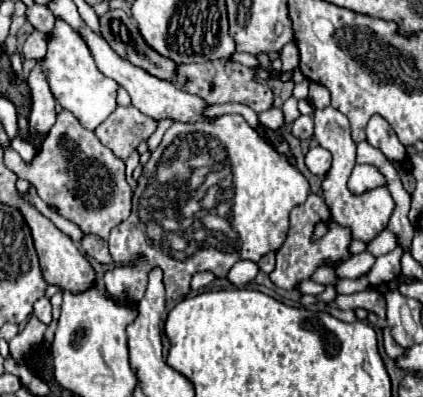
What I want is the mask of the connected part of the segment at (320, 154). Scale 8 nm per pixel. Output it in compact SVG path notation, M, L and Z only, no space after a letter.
M315 146L311 148L307 154L305 154L305 164L309 168L311 174L317 174L317 176L323 176L329 172L331 168L331 152L327 152L325 148L321 146Z

